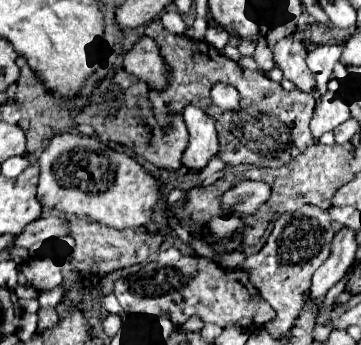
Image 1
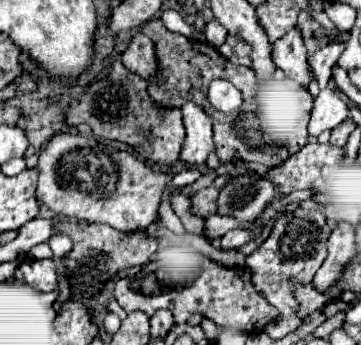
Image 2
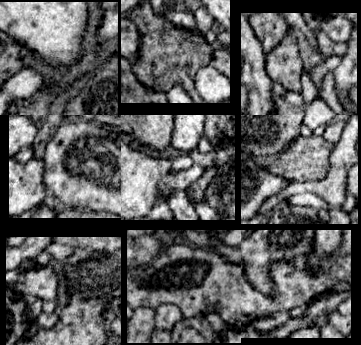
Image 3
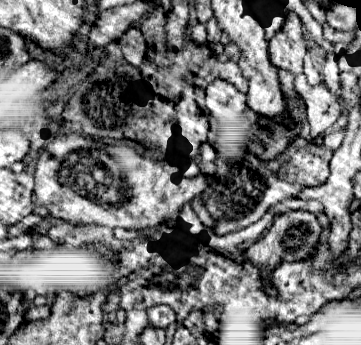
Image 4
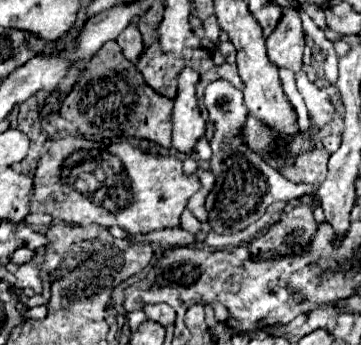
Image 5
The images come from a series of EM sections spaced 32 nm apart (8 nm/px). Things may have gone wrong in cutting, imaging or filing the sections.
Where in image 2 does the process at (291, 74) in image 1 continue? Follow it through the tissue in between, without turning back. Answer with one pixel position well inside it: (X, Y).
(289, 53)

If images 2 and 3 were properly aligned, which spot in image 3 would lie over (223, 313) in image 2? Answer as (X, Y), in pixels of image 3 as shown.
(229, 310)

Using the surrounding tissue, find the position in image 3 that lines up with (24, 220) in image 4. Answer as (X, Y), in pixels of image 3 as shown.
(32, 208)

